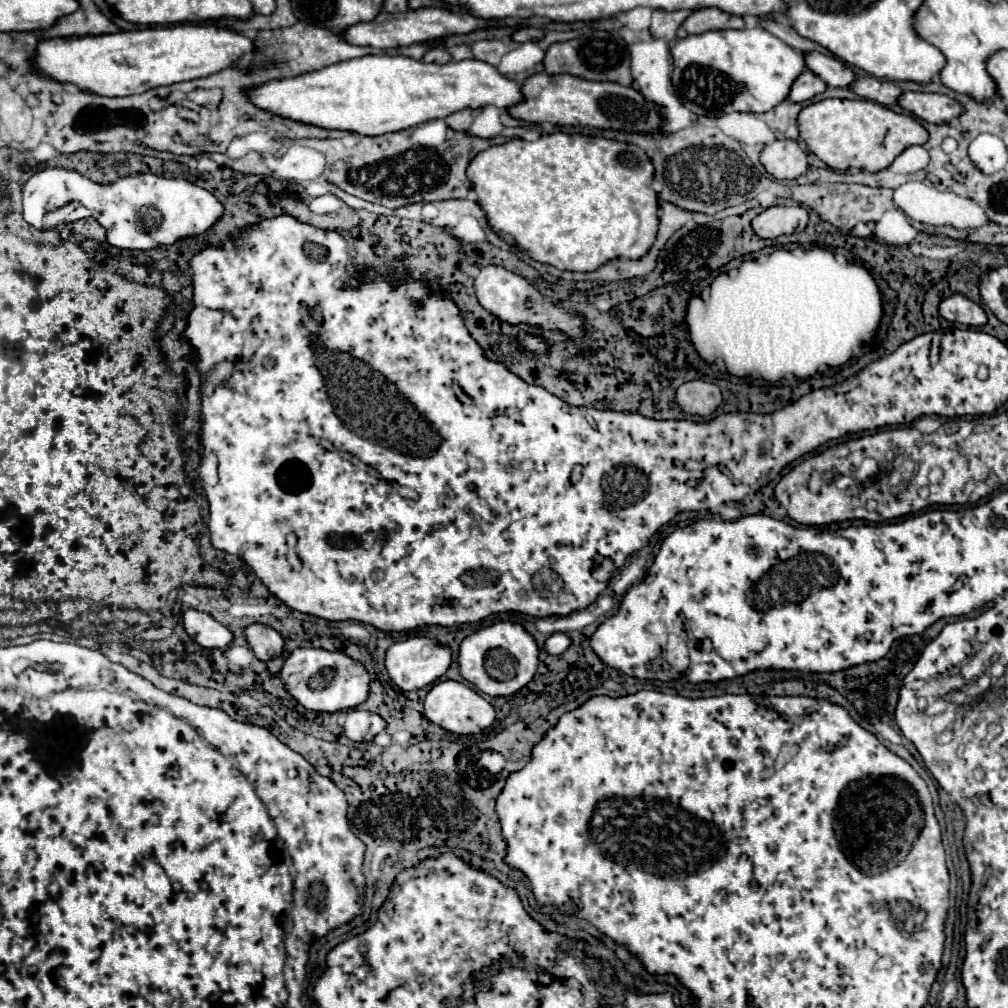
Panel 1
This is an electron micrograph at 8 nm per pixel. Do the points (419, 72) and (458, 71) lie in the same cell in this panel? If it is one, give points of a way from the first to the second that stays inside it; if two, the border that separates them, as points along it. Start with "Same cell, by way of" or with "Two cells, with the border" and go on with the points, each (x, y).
Same cell, by way of (437, 70)

